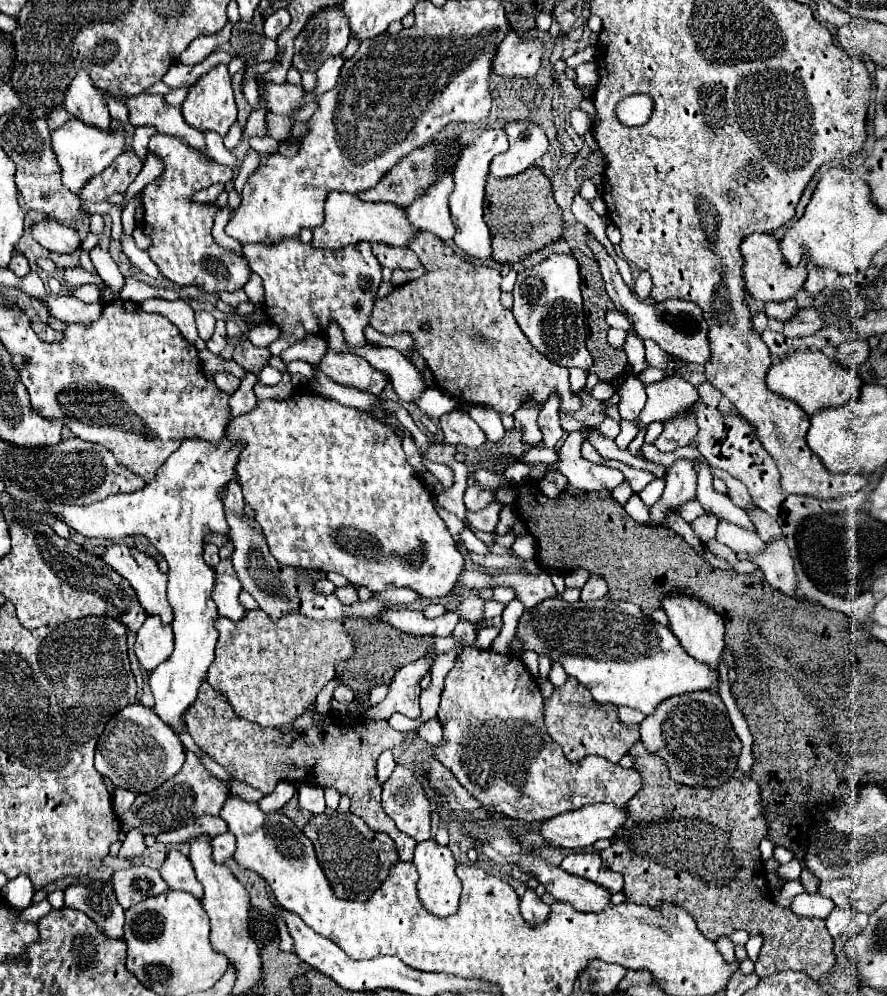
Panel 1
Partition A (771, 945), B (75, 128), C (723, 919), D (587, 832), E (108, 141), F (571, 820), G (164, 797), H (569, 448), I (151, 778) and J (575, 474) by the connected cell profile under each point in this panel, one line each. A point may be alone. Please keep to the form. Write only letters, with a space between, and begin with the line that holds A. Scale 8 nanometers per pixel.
A C
B E
D F
G
H J
I

